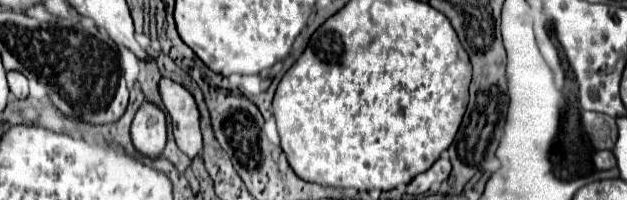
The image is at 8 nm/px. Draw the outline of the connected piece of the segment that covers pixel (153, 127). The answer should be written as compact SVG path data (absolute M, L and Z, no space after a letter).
M144 103L132 121L132 145L138 153L150 159L158 159L166 145L166 117L152 105Z

